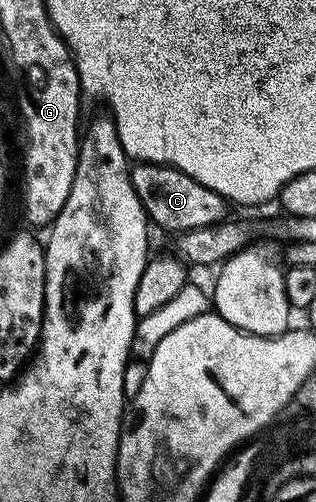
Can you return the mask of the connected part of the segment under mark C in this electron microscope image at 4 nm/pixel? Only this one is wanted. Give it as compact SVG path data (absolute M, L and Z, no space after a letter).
M137 163L132 166L129 178L135 187L135 195L139 195L139 203L143 203L145 216L156 228L158 225L161 229L170 229L170 234L176 235L226 220L225 198L203 187L203 183L191 179L191 175L183 171L172 169L169 165Z

